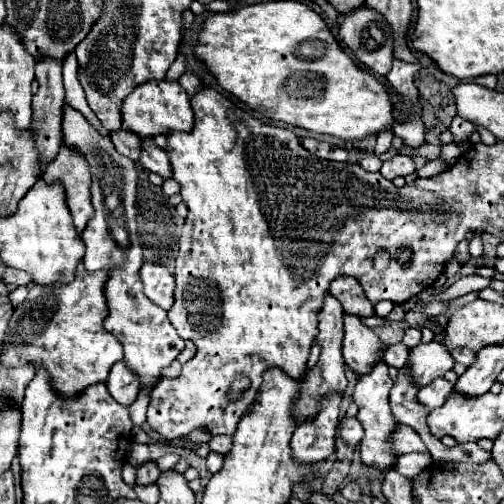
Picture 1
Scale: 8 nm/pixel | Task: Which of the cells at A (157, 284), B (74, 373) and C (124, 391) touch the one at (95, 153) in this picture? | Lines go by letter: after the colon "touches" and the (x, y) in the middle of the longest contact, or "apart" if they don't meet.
A: touches (144, 292)
B: touches (106, 304)
C: touches (132, 371)

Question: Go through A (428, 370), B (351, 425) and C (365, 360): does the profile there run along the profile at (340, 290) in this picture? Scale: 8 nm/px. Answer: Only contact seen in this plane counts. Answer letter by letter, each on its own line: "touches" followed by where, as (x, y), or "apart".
A: apart
B: apart
C: touches (353, 314)

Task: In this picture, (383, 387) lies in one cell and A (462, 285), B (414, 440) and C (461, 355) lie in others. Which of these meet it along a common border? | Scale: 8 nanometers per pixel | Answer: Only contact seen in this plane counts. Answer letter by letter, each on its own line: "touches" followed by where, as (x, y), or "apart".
A: apart
B: touches (389, 441)
C: apart

